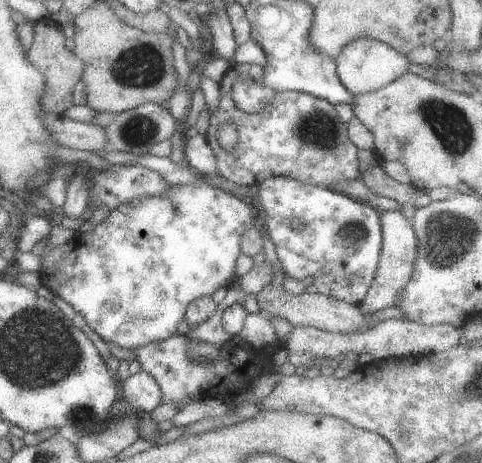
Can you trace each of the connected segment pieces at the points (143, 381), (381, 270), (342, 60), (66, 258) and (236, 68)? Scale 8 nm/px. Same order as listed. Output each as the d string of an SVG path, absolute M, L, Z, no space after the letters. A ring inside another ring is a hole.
M146 371L130 375L122 384L122 394L130 405L144 412L154 410L162 403L160 387Z
M383 211L380 224L382 224L382 250L378 266L366 296L358 304L364 314L378 312L378 310L384 310L384 308L398 304L404 286L412 278L414 262L418 256L418 239L415 230L412 228L410 220L402 215L401 211Z
M356 38L350 44L346 44L340 54L336 56L336 72L340 79L340 84L350 92L350 94L364 94L364 92L374 92L398 76L407 72L408 62L406 55L398 54L391 46L372 38Z
M203 178L192 184L174 184L168 192L164 192L162 196L150 196L144 200L126 202L114 208L103 220L86 232L77 232L75 236L57 246L44 247L44 250L38 255L42 260L42 268L40 268L40 282L51 289L53 296L60 297L76 310L80 312L82 317L99 338L105 343L116 344L120 348L130 349L140 348L153 342L160 342L177 334L178 323L184 319L184 314L188 310L188 306L200 298L200 296L212 296L219 288L225 288L229 279L236 274L236 260L240 256L240 244L244 232L251 227L260 227L261 217L259 209L255 204L248 200L240 200L238 196L230 192L226 192L216 186L206 183Z
M237 63L231 65L228 72L224 74L224 78L220 80L220 100L218 100L216 110L211 110L209 127L205 135L212 152L214 152L214 158L216 158L216 170L230 182L246 186L259 184L263 180L275 176L284 176L284 178L298 180L302 184L323 187L330 186L330 184L340 184L340 182L356 181L361 173L358 169L358 157L356 156L359 149L350 142L347 134L347 124L342 122L338 112L336 112L336 106L330 104L328 100L300 91L284 91L278 92L272 98L272 102L268 102L258 112L242 112L234 106L234 100L232 100L234 82L248 80L248 78L258 80L258 78L262 78L262 74L264 74L264 69L259 64ZM223 121L230 122L238 128L238 144L236 144L234 150L224 150L216 141L216 132L222 126Z

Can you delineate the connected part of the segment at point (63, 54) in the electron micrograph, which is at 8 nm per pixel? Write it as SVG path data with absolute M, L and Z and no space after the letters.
M49 17L38 19L34 23L33 42L28 49L26 56L28 62L38 68L44 74L44 94L40 98L42 109L46 112L63 115L68 108L73 106L73 90L84 70L84 63L64 45L66 36L63 31L58 30L58 24L50 22Z

